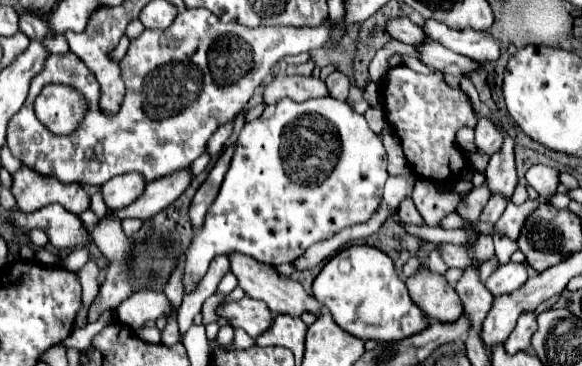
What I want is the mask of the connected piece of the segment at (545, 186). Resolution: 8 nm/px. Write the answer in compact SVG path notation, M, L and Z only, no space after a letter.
M538 164L526 172L526 180L540 196L550 196L558 186L558 170Z

